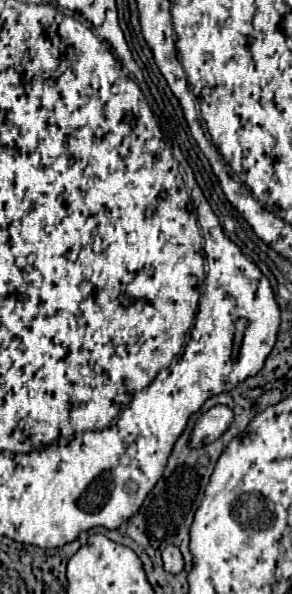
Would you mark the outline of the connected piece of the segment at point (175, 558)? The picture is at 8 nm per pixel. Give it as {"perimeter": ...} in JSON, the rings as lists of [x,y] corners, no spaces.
{"perimeter":[[[175,545],[165,547],[165,551],[163,551],[163,565],[165,565],[165,571],[169,571],[169,573],[181,573],[183,571],[185,561],[183,561],[181,551]]]}

